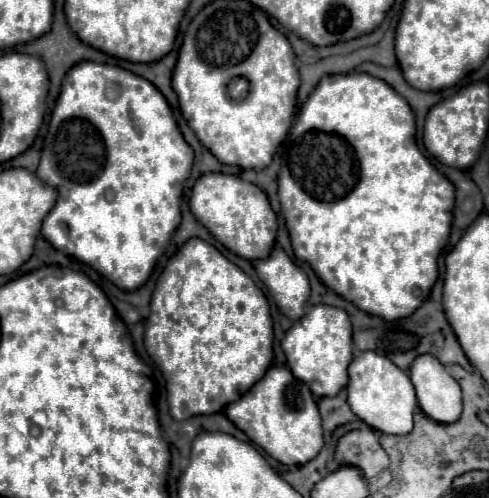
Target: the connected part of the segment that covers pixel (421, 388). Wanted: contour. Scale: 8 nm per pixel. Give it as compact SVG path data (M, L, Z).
M420 355L410 367L418 405L438 423L454 423L462 413L462 393L458 381L432 355Z

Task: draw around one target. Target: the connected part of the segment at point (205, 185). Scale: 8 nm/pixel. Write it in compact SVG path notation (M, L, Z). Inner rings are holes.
M224 173L202 175L192 189L190 211L228 251L248 261L266 259L274 247L276 213L272 211L266 193L250 181Z

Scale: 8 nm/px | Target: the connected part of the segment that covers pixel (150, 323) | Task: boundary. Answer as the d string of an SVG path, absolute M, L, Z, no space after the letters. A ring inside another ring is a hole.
M202 239L184 243L184 247L168 261L156 283L144 333L144 347L166 379L170 415L176 421L194 415L212 415L240 399L268 371L272 363L272 341L274 329L270 305L262 289L258 289L256 283L214 245Z

